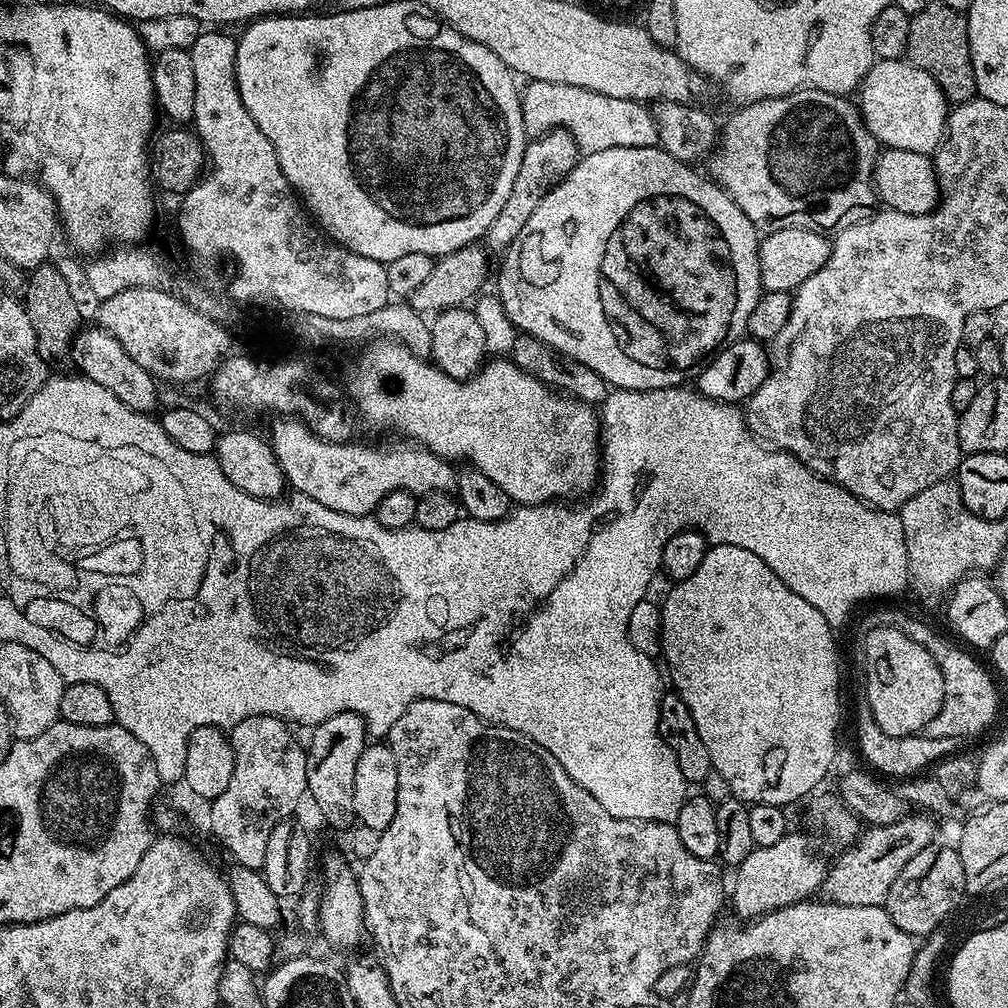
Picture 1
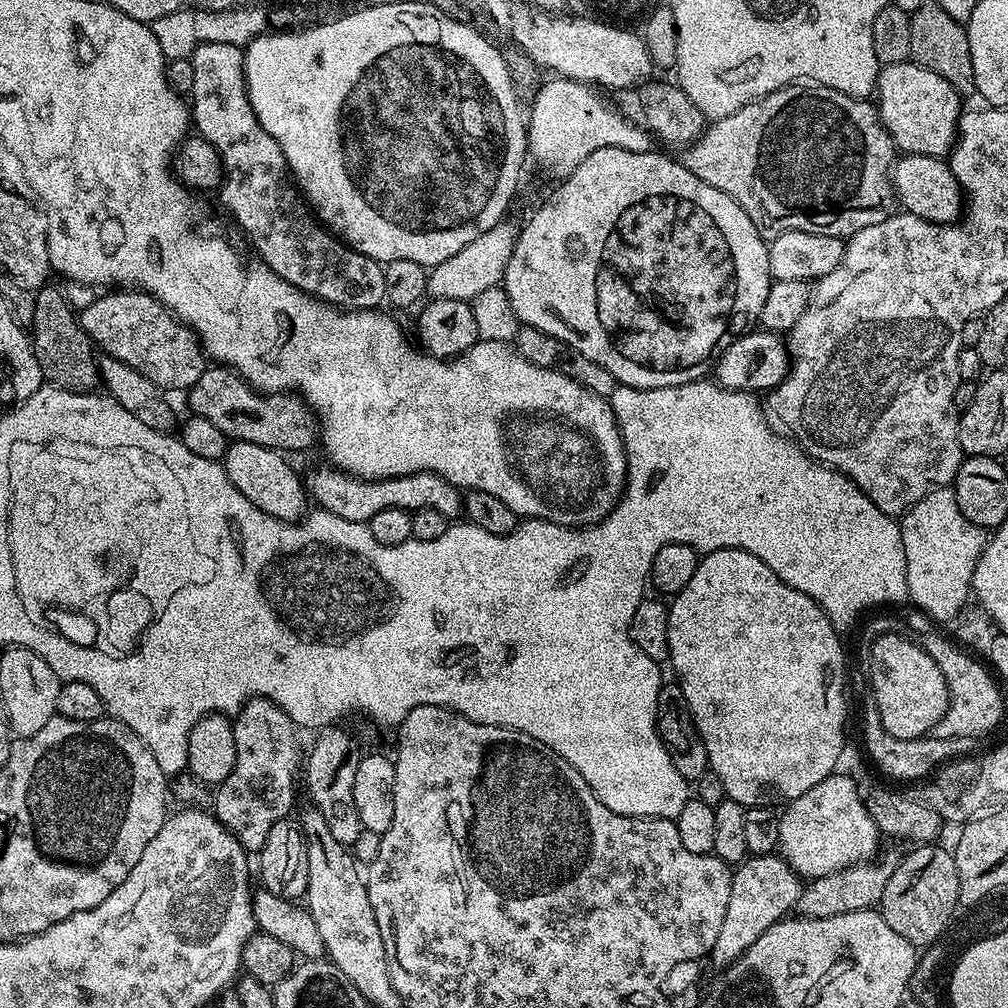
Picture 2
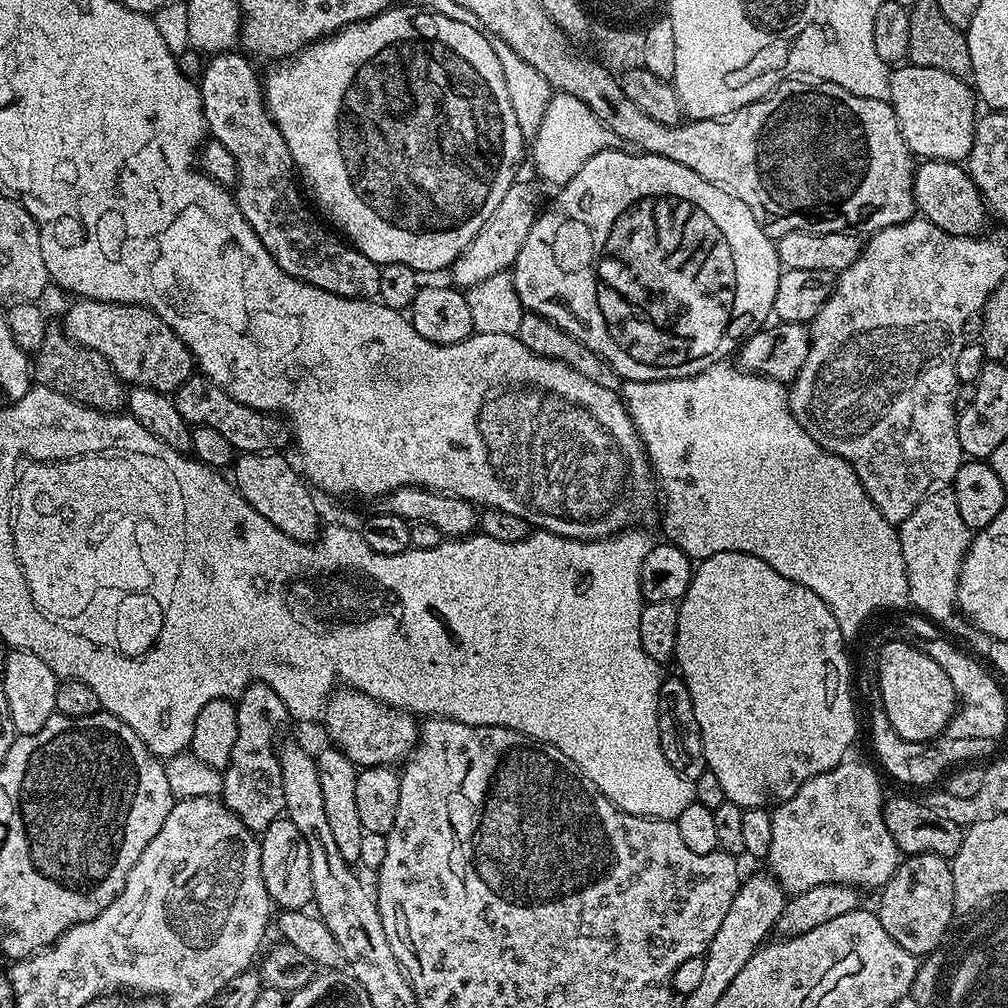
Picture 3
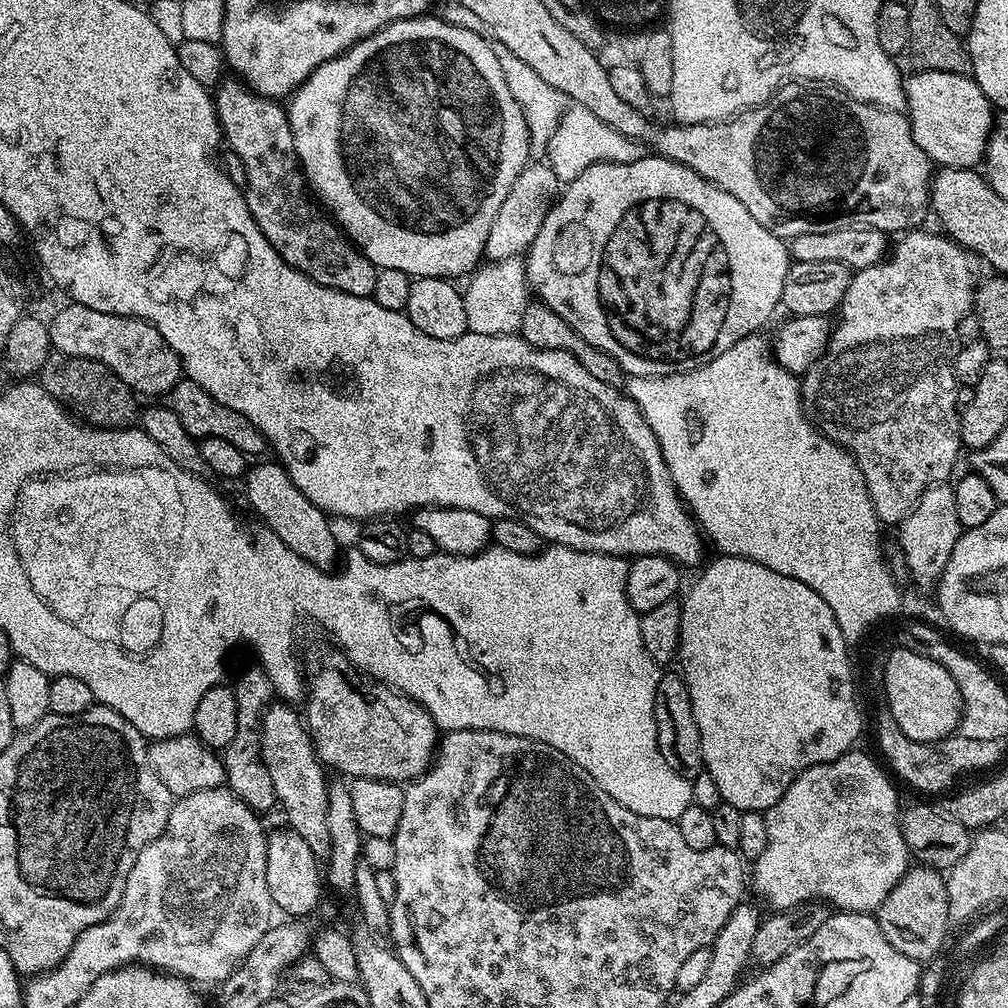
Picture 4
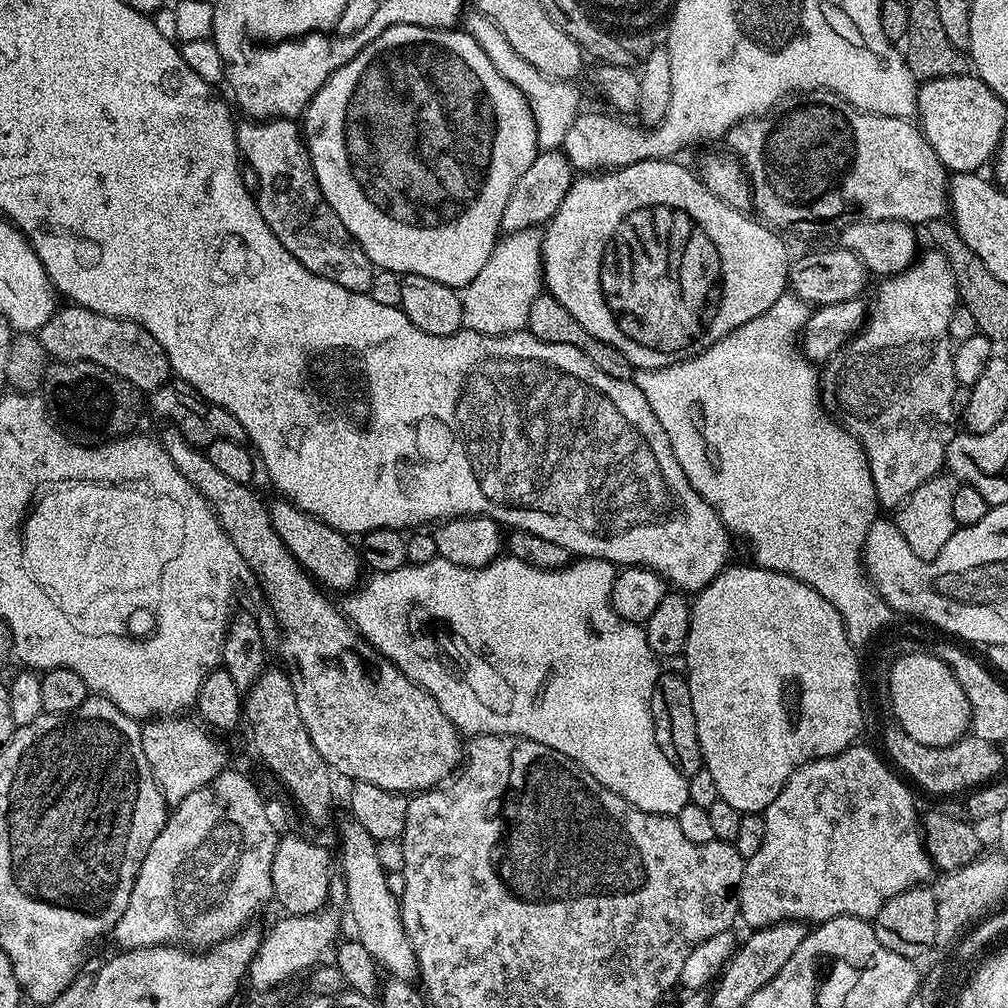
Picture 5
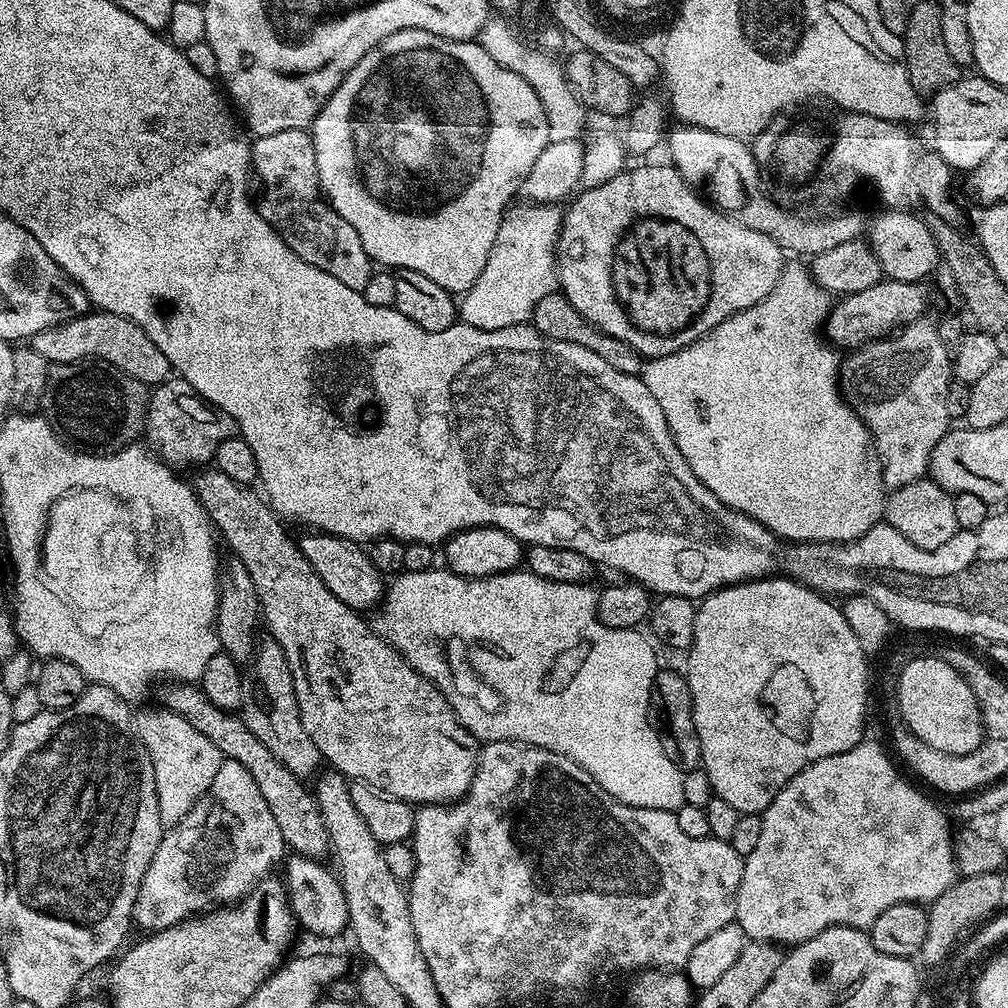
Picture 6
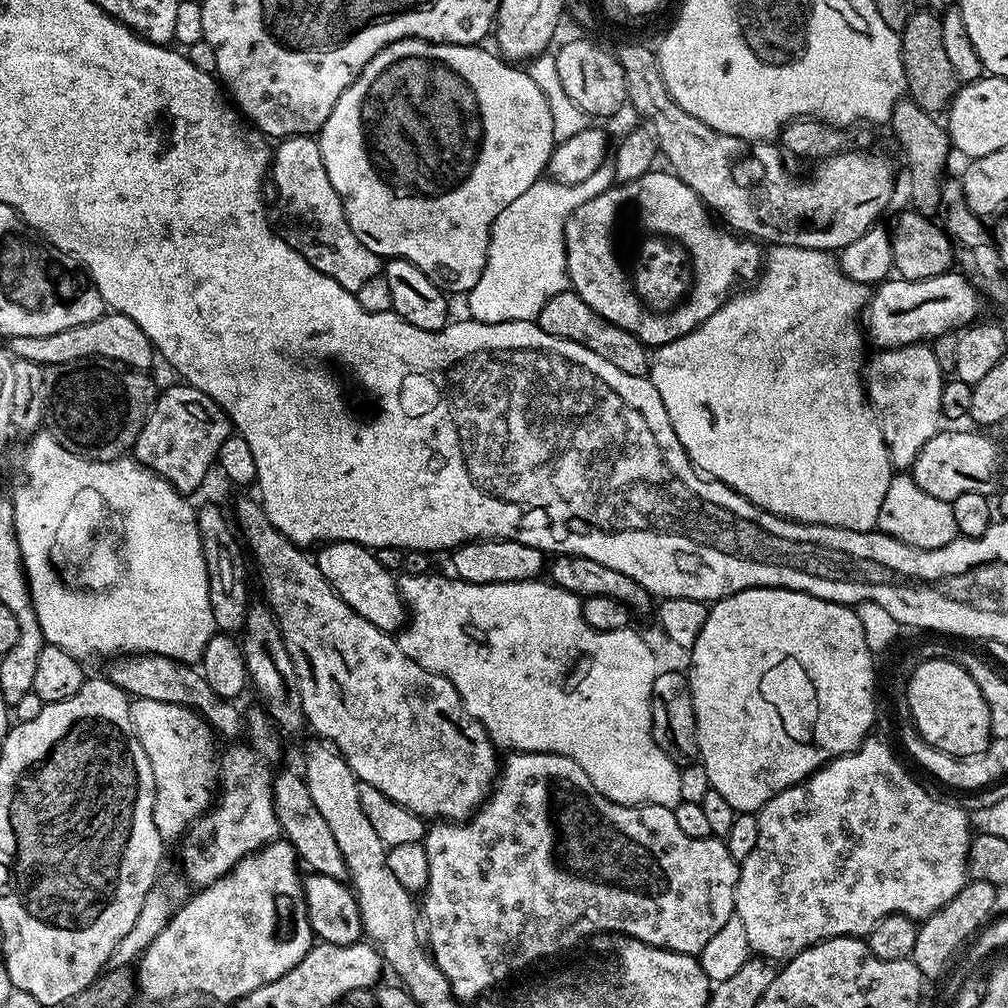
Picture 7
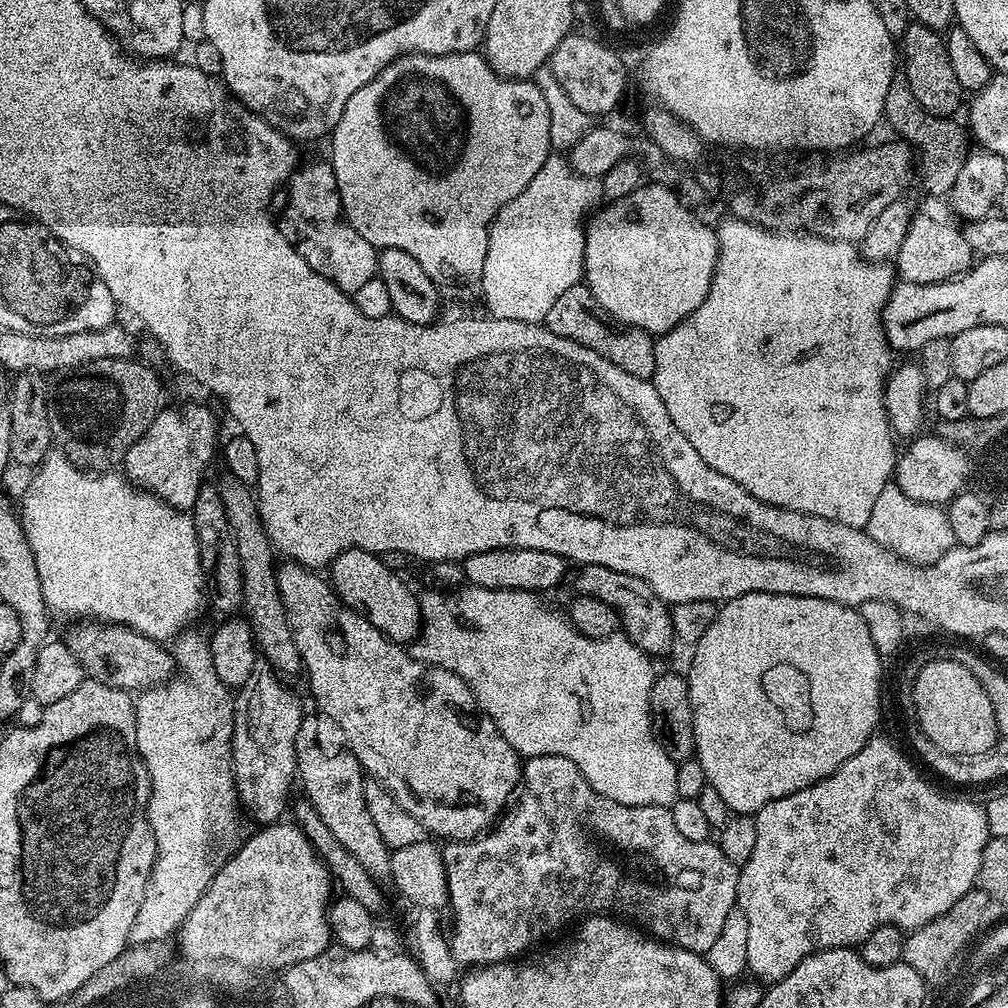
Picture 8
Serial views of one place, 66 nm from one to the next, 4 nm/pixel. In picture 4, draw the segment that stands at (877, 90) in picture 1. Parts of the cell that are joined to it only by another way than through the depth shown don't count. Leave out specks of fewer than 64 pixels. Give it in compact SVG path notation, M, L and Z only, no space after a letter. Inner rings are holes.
M923 70L913 73L907 77L904 98L914 142L940 168L976 168L983 161L988 137L994 132L992 103L971 75Z

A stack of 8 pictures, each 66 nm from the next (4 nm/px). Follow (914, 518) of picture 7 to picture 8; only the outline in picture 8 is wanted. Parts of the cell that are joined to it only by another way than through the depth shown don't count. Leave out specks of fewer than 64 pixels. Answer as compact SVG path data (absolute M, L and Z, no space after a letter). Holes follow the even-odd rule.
M894 482L888 483L882 493L878 494L865 528L868 536L874 538L879 545L898 554L903 560L922 565L933 564L954 546L948 540L949 530L949 518L943 507L914 502Z

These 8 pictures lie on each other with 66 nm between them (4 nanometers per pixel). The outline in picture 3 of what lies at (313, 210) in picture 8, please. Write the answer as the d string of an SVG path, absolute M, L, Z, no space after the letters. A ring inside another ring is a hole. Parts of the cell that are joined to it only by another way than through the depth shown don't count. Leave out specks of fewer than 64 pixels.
M243 51L218 52L207 57L204 71L198 77L202 110L211 139L222 142L237 163L234 195L240 212L286 274L310 286L330 290L330 294L355 300L378 297L380 265L366 258L366 254L345 242L335 231L327 232L316 221L317 213L304 205L290 146L286 146L282 130L278 130L268 112L261 79L256 78L251 63Z

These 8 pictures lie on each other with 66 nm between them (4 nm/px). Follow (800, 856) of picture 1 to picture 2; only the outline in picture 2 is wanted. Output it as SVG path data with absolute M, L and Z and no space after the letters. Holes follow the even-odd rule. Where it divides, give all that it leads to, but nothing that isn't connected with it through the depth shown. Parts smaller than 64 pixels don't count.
M749 855L732 873L726 919L722 921L722 930L718 930L718 938L714 941L710 960L720 964L719 966L732 964L758 938L762 938L762 934L770 930L770 926L785 919L795 909L803 889L802 877L784 861L783 856Z

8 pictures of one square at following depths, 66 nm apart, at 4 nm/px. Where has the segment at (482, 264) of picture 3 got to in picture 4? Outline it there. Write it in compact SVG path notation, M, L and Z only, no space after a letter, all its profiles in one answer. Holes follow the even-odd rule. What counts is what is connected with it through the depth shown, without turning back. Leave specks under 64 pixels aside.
M532 162L525 166L518 174L514 186L510 186L510 194L506 194L498 214L494 214L494 222L490 222L490 234L486 234L483 255L493 261L527 253L534 238L538 238L538 230L542 230L542 222L561 188L562 181L546 162Z

